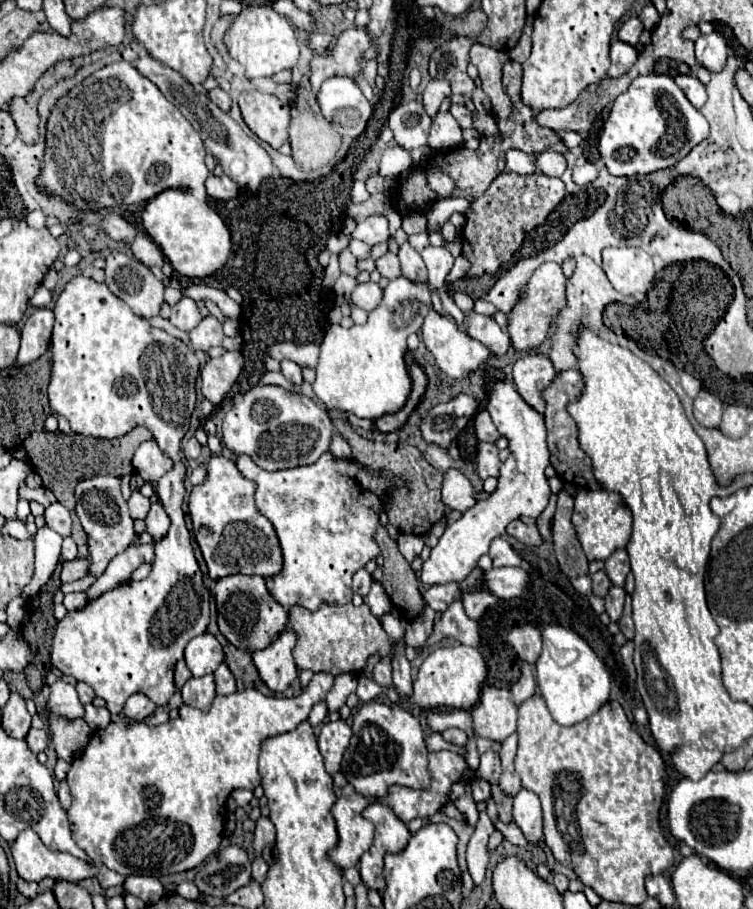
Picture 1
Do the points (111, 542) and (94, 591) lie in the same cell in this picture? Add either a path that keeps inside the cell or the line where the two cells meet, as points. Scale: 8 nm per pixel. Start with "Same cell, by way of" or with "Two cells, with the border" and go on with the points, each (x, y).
Two cells, with the border (97, 578), (105, 573), (113, 557), (123, 553), (131, 543), (135, 542)

